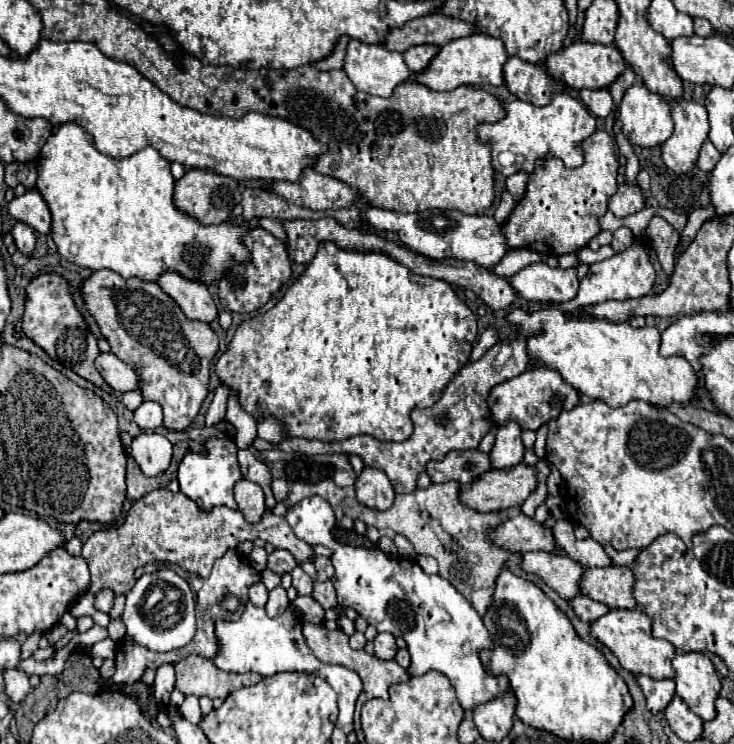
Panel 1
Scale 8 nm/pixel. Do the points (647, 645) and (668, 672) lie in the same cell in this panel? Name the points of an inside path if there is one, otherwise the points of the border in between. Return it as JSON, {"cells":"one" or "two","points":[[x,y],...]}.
{"cells":"one","points":[[656,658]]}

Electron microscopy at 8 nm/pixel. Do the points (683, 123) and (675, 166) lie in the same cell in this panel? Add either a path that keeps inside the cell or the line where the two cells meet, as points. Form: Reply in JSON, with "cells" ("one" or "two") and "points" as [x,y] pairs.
{"cells":"one","points":[[677,146]]}

